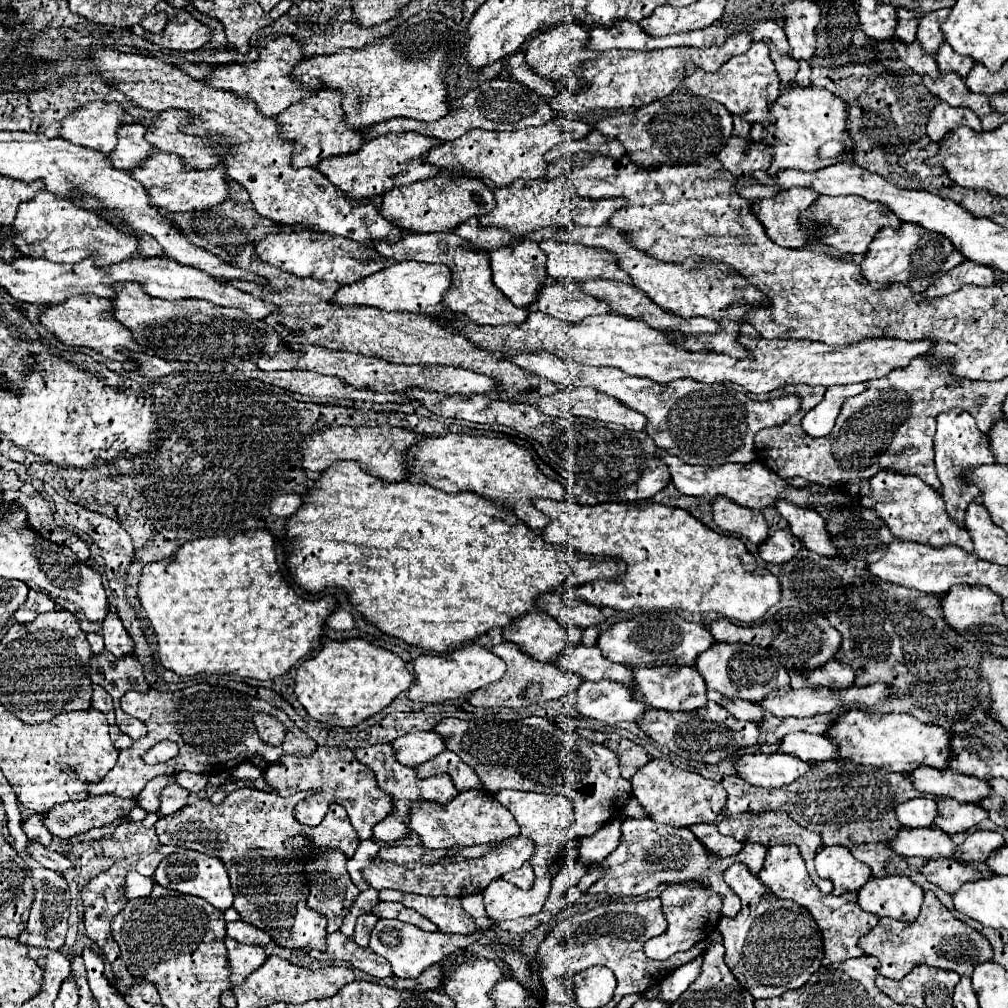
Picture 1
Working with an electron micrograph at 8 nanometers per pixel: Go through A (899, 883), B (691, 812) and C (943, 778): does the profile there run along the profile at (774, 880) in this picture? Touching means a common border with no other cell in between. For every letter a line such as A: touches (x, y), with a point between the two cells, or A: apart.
A: touches (863, 909)
B: apart
C: apart

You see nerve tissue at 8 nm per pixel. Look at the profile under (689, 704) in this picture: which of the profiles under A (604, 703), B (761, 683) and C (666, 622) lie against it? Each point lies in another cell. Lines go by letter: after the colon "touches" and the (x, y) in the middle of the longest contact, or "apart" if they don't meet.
A: touches (635, 699)
B: touches (701, 677)
C: touches (663, 664)

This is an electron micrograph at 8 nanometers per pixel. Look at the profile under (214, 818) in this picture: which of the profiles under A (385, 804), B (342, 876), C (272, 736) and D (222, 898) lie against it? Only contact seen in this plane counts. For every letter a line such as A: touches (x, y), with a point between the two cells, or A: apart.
A: touches (347, 816)
B: touches (307, 897)
C: apart
D: touches (221, 862)

